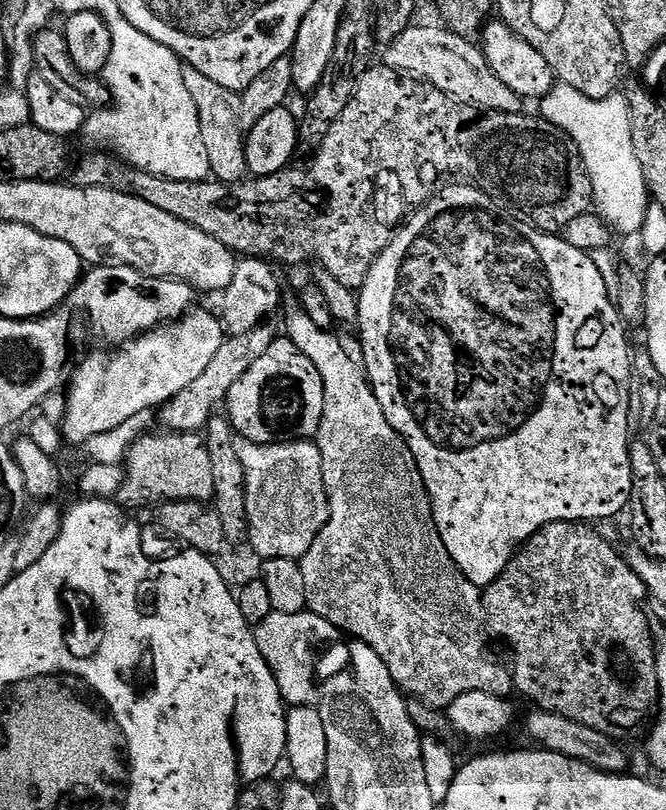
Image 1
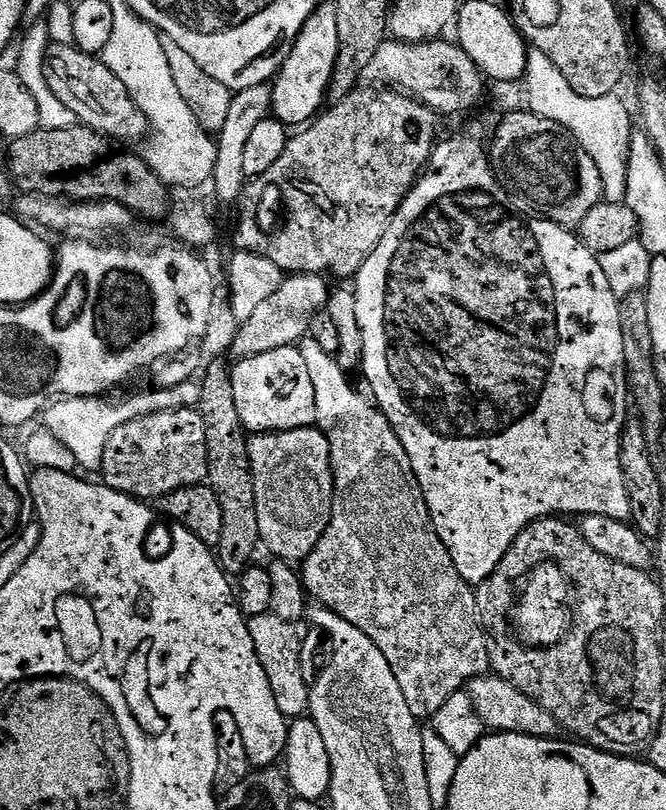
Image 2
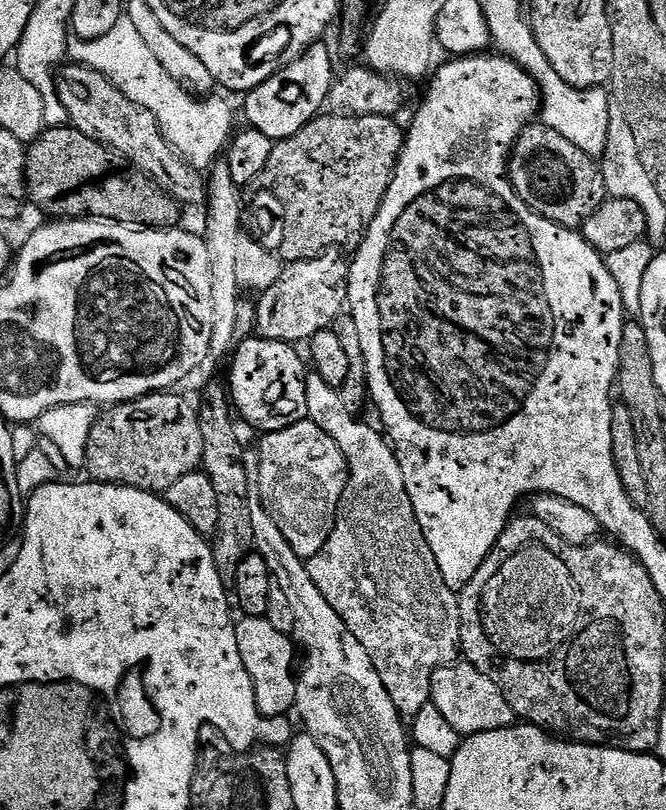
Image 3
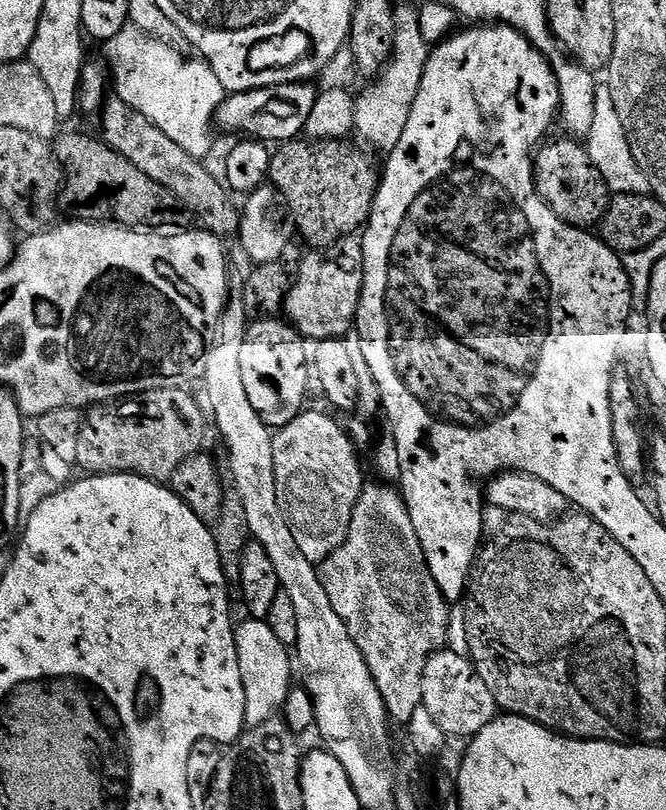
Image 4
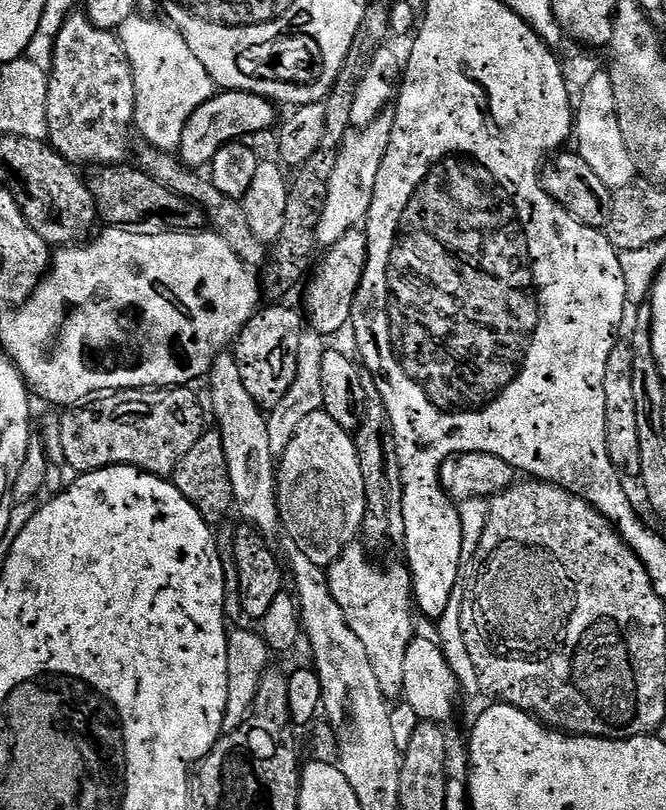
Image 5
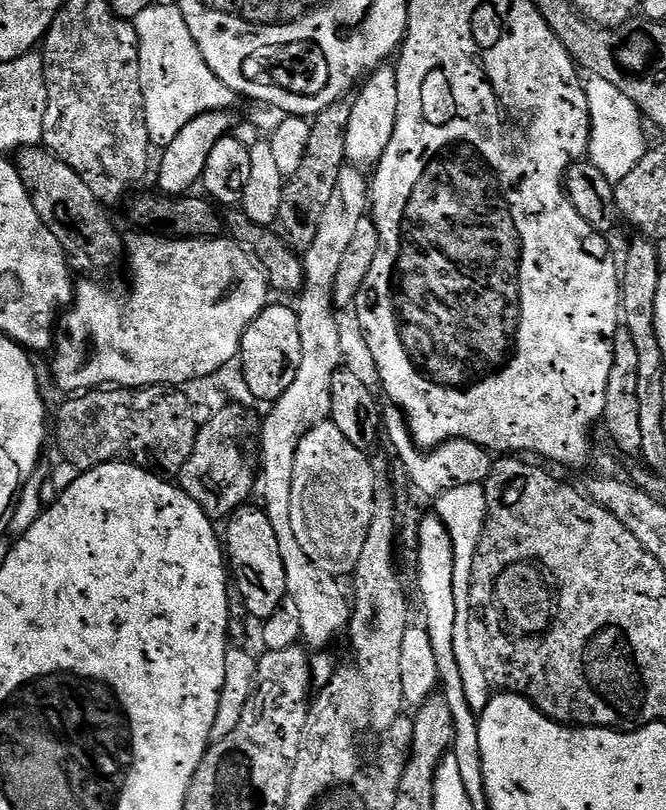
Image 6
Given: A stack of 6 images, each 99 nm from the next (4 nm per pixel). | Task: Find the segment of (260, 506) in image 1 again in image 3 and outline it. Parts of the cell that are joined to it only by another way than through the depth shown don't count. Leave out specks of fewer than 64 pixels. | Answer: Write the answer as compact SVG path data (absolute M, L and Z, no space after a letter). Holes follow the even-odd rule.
M311 418L286 430L269 432L263 439L276 467L276 481L272 484L272 508L276 511L276 520L288 539L285 540L287 545L307 562L322 551L336 529L348 491L348 459L338 442L334 442L334 438Z

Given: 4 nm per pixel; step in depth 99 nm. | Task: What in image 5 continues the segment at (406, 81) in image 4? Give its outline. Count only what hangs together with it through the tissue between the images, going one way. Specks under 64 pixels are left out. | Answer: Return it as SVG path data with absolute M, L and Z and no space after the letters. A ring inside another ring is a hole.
M385 110L374 122L349 130L336 156L334 174L330 174L324 209L318 218L316 243L327 250L352 229L359 229L368 219L370 202L374 202L374 186L378 182L378 170L382 170L382 158L390 146L390 134L396 121L391 111Z

